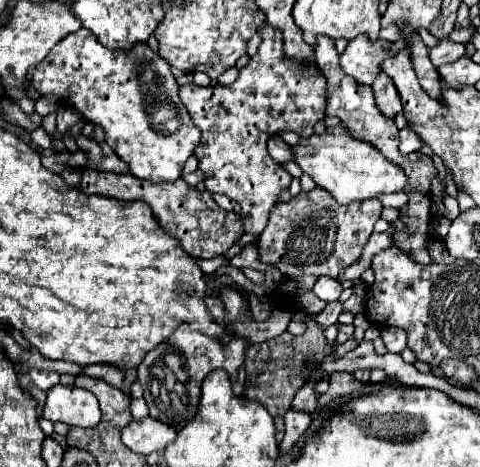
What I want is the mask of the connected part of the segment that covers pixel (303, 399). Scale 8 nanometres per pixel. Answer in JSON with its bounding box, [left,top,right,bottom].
[291,382,317,412]

